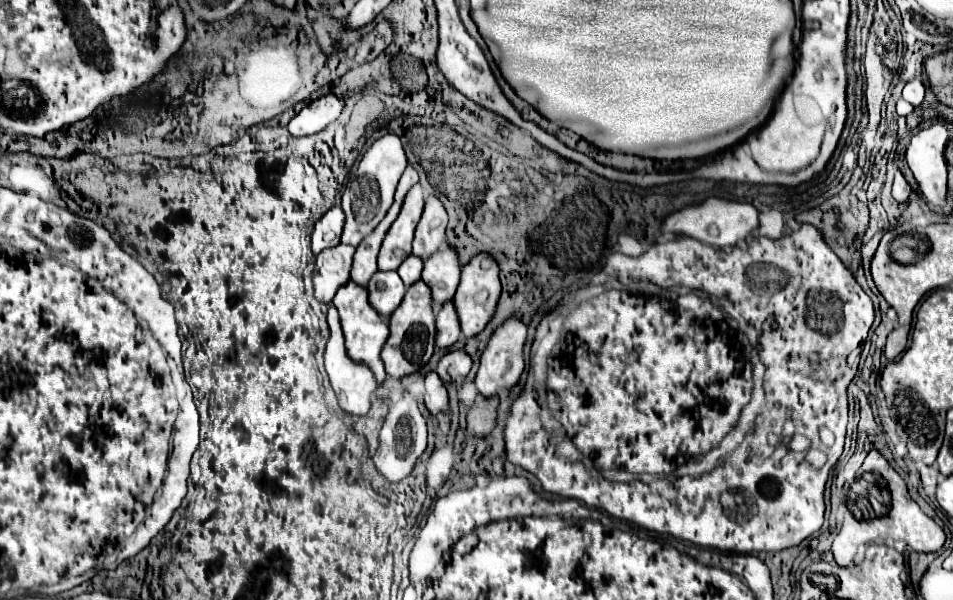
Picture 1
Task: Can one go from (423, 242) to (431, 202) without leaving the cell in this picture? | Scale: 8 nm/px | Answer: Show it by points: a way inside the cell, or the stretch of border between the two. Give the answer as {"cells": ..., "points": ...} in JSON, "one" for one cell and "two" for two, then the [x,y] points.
{"cells":"one","points":[[425,235]]}

